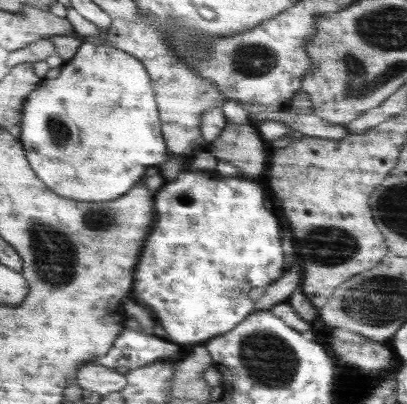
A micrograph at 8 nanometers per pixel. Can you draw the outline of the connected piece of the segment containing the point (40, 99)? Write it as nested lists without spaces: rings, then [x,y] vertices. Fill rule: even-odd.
[[[84,42],[77,54],[61,66],[59,77],[43,79],[25,98],[20,128],[18,140],[38,179],[54,193],[75,201],[117,199],[145,177],[149,166],[169,158],[152,81],[145,67],[135,57],[107,43],[96,47]]]

